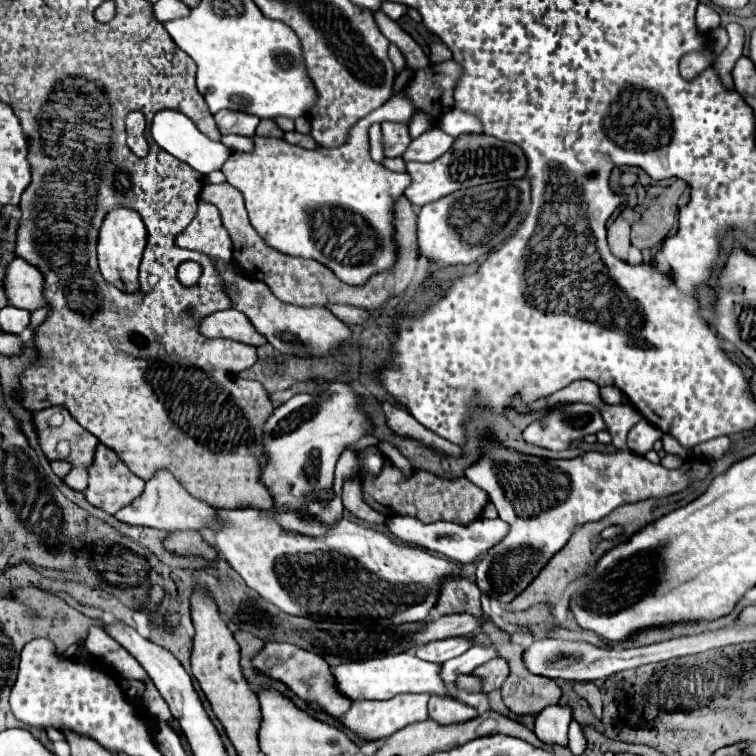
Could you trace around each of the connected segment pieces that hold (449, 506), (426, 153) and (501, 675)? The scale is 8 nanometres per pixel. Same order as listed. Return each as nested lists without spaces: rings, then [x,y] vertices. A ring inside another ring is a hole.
[[[385,458],[385,464],[377,476],[367,474],[361,478],[361,494],[371,508],[385,516],[411,516],[421,522],[449,520],[457,524],[471,524],[483,516],[483,508],[489,504],[489,494],[465,476],[443,478],[427,470],[413,470],[405,476],[403,470],[399,470],[389,458]]]
[[[433,126],[427,132],[423,132],[419,138],[415,138],[409,148],[405,150],[403,158],[415,160],[415,162],[433,162],[435,158],[439,158],[441,154],[445,154],[445,150],[449,150],[449,146],[453,144],[453,138],[449,134],[445,134],[441,128]]]
[[[497,656],[493,658],[493,662],[487,662],[485,666],[479,666],[477,670],[473,670],[473,674],[481,674],[485,678],[485,692],[491,692],[495,688],[501,688],[501,684],[509,676],[509,662]]]

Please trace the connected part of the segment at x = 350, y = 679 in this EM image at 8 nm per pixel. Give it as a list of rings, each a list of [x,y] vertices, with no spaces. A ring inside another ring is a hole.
[[[401,652],[381,658],[371,658],[365,662],[347,662],[337,668],[333,668],[333,674],[337,678],[337,688],[347,698],[365,698],[365,700],[389,700],[397,694],[415,694],[415,692],[427,692],[445,696],[447,684],[441,678],[441,664],[427,662],[417,658],[413,652]]]

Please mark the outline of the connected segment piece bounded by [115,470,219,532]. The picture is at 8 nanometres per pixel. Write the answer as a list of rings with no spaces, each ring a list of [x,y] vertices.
[[[159,470],[153,480],[149,480],[145,484],[145,490],[139,498],[135,498],[129,506],[121,508],[115,514],[117,520],[127,522],[127,524],[135,524],[135,526],[151,526],[151,528],[163,528],[163,530],[197,530],[201,532],[203,528],[213,526],[219,518],[219,514],[215,514],[213,506],[207,506],[201,500],[191,498],[183,486],[179,486],[179,482],[175,480],[173,474],[167,474],[165,470]]]

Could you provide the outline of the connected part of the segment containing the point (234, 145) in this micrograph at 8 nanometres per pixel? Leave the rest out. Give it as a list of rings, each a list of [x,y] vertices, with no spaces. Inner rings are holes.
[[[223,136],[221,142],[231,150],[231,152],[253,152],[255,148],[255,142],[253,138],[247,138],[247,136]]]

